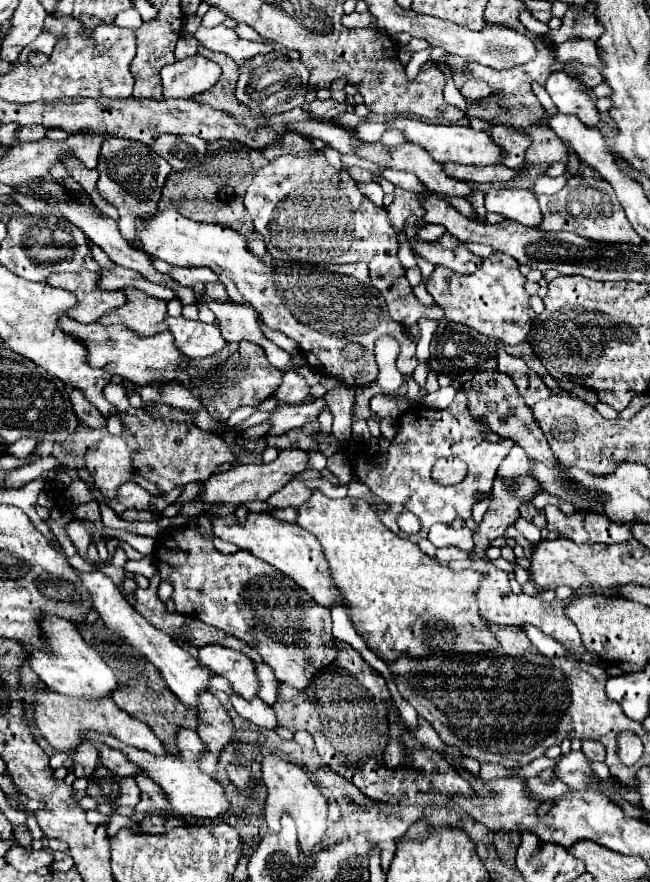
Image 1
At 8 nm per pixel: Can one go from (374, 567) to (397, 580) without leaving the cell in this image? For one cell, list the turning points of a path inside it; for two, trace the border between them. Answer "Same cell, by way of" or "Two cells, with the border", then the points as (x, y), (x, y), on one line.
Same cell, by way of (382, 568)

